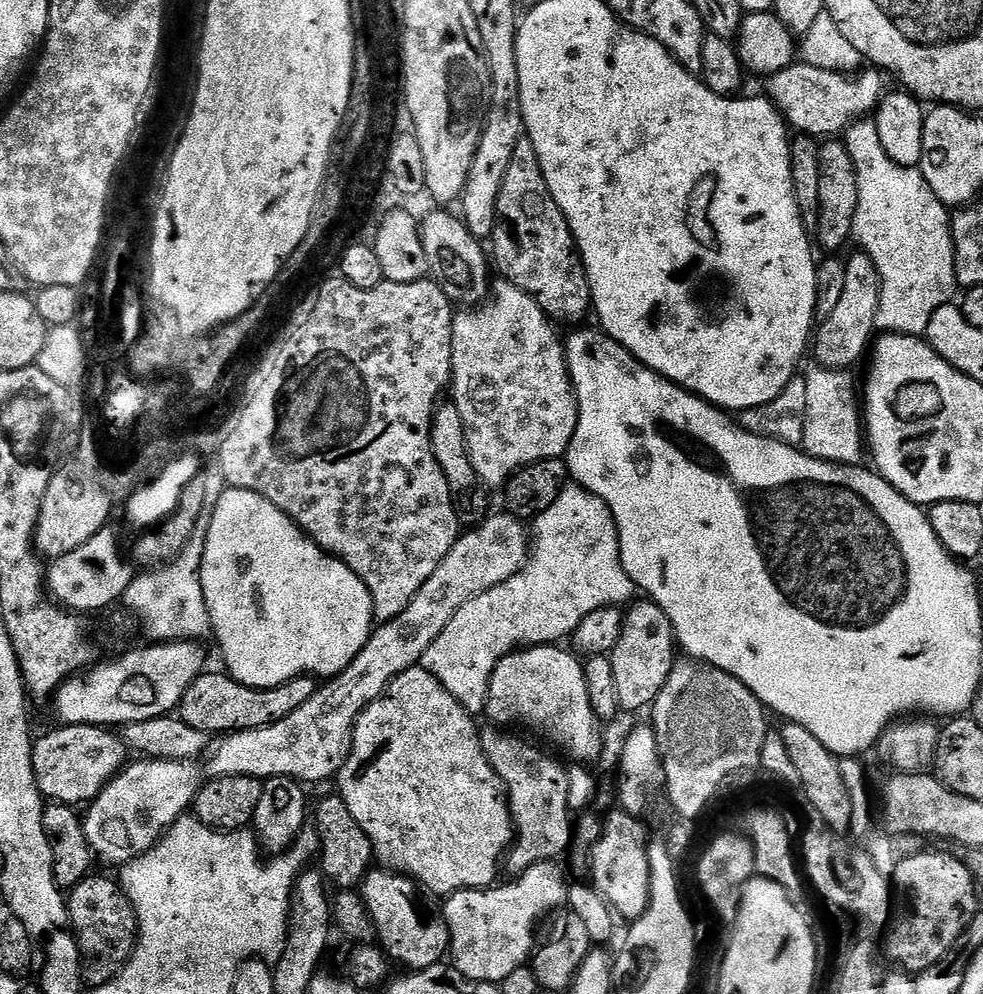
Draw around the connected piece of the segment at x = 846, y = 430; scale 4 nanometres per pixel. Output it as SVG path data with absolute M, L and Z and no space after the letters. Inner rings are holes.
M815 362L810 366L807 372L804 372L807 401L801 447L805 455L814 457L816 460L857 467L863 463L862 454L864 452L865 455L866 442L852 374L846 370L834 371L832 368L822 367Z

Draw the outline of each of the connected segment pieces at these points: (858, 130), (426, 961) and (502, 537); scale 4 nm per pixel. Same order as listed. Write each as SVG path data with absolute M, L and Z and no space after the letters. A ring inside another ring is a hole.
M862 118L845 129L844 141L858 174L858 210L854 214L852 234L855 243L860 243L857 245L871 258L880 275L880 309L876 327L884 334L897 332L923 337L928 331L934 310L949 303L953 299L952 295L958 292L956 251L949 209L932 193L919 167L904 168L888 157L873 119ZM912 228L920 228L920 236L908 236ZM915 264L921 264L924 268L932 264L932 272L908 272Z
M391 870L376 871L369 871L368 875L364 877L362 881L362 895L364 904L368 907L368 913L372 916L374 932L378 940L380 936L380 941L378 941L379 947L393 961L396 959L398 963L405 964L408 967L405 969L408 970L423 970L441 963L450 952L448 924L444 921L443 915L439 911L431 912L428 909L428 904L424 901L425 893L421 891L415 880Z
M509 513L489 515L480 525L461 533L450 553L426 580L415 598L399 613L373 631L366 646L358 653L354 668L360 668L364 684L356 684L356 698L378 700L398 674L415 667L450 624L451 618L472 597L508 581L524 568L530 551L530 536L519 517Z

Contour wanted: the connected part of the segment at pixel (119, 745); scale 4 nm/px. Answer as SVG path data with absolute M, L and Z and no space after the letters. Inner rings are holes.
M65 724L56 726L41 740L39 737L32 746L32 761L40 793L49 801L69 806L95 800L130 760L128 744L112 732L95 724Z

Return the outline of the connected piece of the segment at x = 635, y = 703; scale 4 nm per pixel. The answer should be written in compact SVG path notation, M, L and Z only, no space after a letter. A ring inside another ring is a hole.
M652 599L638 600L627 609L620 637L610 654L614 666L614 686L618 686L618 702L625 713L651 709L678 663L676 632L672 629L670 618L666 618L664 611Z

